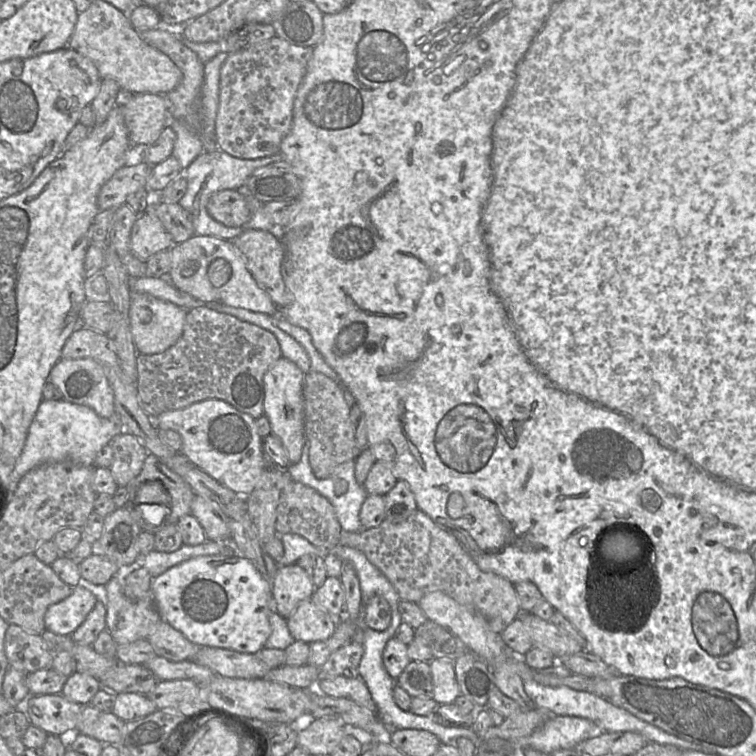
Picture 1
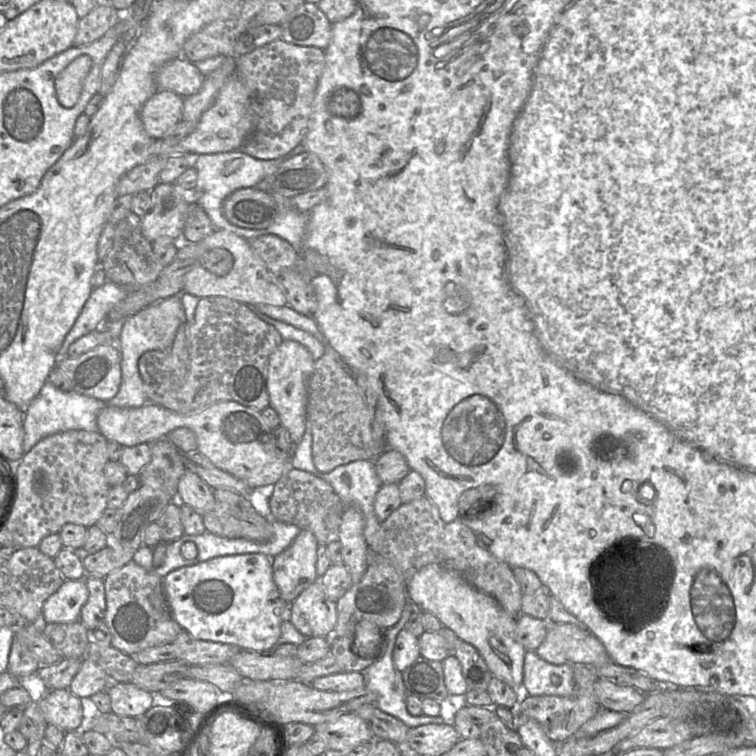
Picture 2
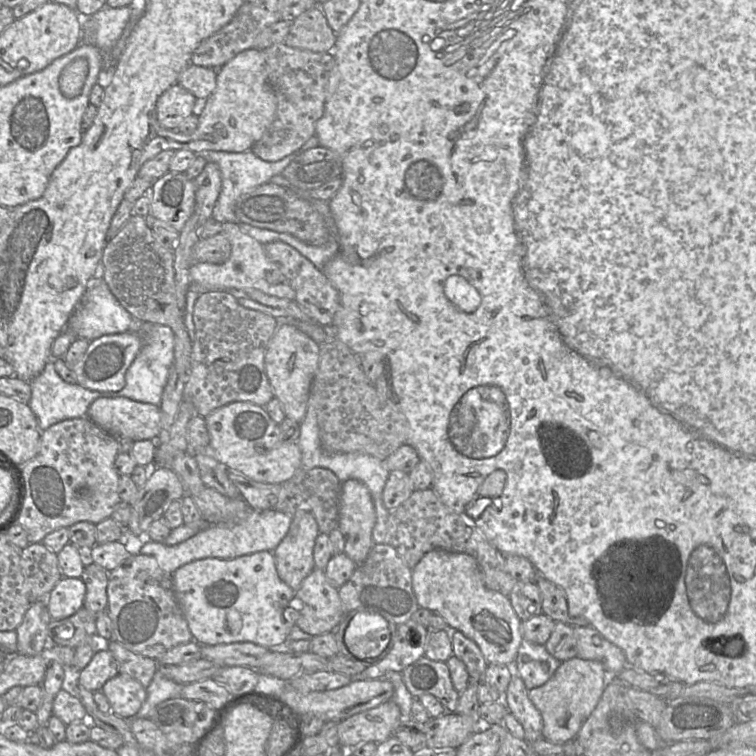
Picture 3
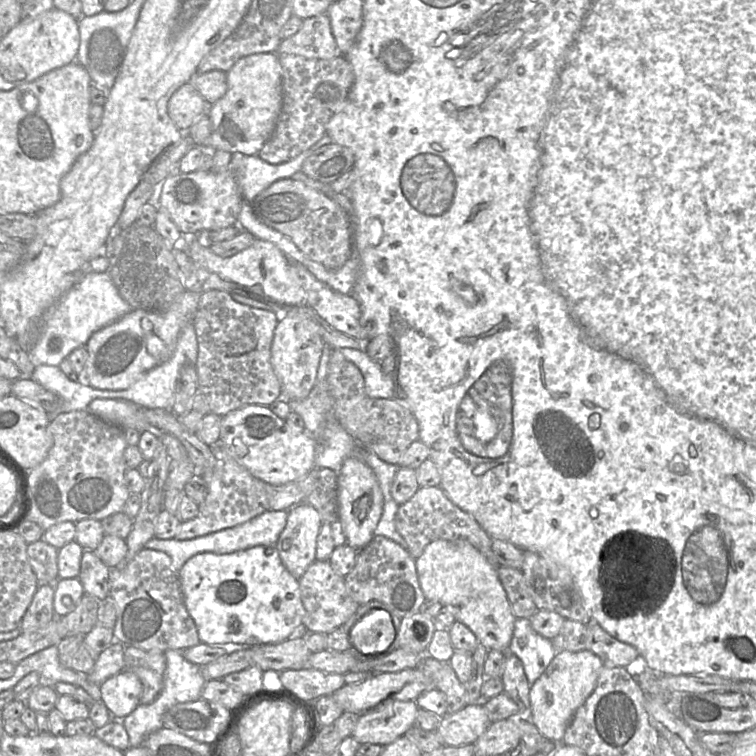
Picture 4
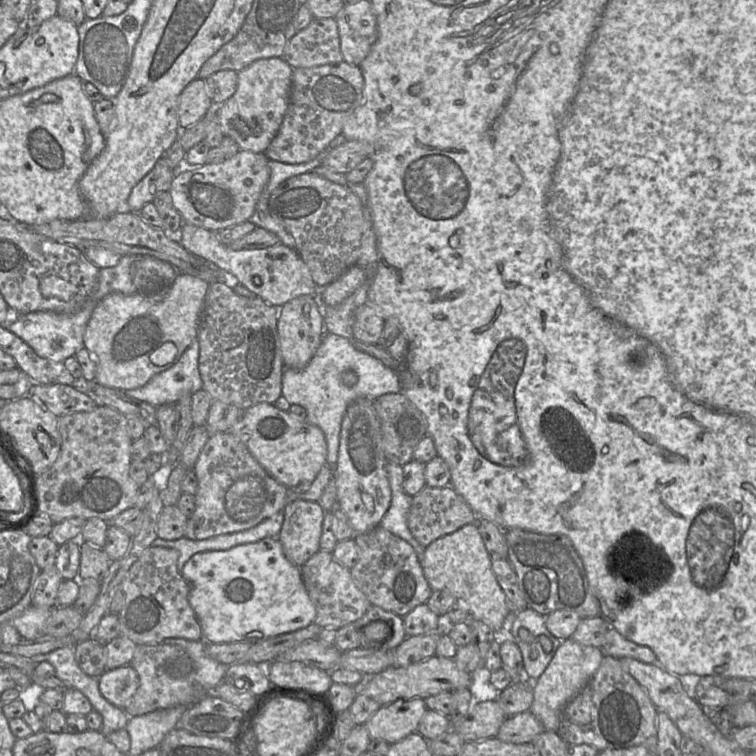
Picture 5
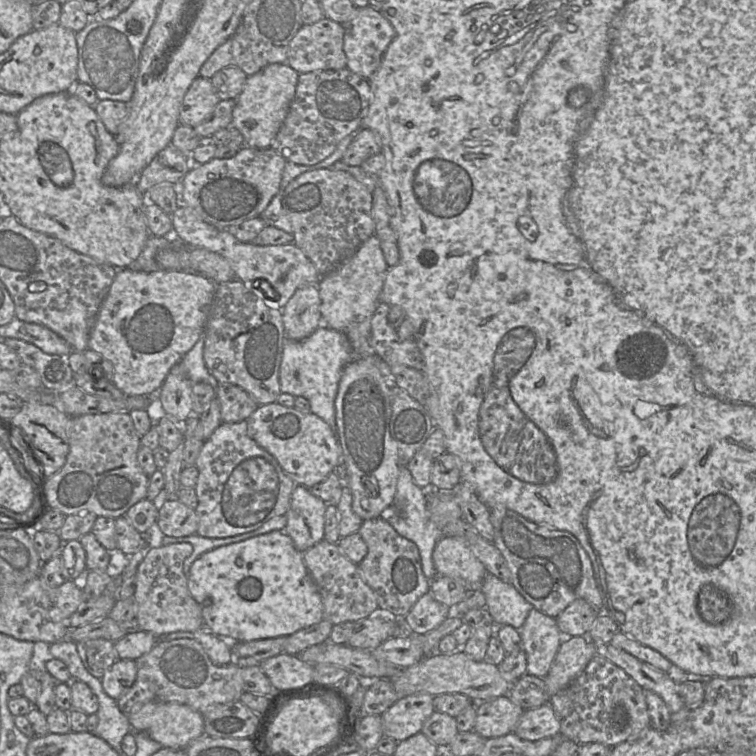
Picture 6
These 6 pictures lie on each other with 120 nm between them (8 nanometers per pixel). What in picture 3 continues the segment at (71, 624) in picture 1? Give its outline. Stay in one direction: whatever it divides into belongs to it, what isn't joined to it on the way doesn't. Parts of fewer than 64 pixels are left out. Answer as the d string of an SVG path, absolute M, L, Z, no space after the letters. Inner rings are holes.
M62 577L46 598L52 620L75 614L84 606L86 586L81 578Z

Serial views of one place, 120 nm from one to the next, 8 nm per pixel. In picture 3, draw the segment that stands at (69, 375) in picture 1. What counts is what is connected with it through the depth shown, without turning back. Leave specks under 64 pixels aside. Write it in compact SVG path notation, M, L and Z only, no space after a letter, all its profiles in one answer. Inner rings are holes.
M133 331L105 335L90 341L83 356L69 368L76 375L77 384L84 388L99 392L118 392L124 388L126 371L137 357L141 347L141 339Z

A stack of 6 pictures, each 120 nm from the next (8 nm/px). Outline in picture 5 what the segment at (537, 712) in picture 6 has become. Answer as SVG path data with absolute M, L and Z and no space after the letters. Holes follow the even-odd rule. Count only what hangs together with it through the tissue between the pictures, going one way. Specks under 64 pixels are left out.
M531 711L508 717L501 725L496 738L513 744L530 743L543 733L545 727Z

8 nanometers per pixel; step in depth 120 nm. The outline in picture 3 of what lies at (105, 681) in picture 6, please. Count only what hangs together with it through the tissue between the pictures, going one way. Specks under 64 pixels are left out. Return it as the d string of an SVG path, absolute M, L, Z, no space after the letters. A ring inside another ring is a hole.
M118 674L100 690L108 699L111 712L125 720L135 718L146 699L147 688L136 679Z

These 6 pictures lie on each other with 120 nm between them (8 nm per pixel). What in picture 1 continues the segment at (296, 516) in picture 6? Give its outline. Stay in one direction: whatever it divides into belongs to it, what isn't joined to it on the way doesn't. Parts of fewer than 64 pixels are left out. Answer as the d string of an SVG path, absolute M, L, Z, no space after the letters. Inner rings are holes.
M304 555L295 563L286 566L279 566L276 575L272 581L273 609L282 617L287 619L298 604L306 599L311 598L315 591L313 584L313 566L314 556Z

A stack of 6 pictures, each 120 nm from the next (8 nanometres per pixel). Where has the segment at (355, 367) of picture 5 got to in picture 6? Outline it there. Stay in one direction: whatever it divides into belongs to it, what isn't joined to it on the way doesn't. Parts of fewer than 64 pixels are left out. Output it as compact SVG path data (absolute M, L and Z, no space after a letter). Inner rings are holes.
M326 326L317 328L303 340L286 338L279 372L281 393L302 396L310 403L310 411L336 430L335 399L343 369L356 358L347 336Z

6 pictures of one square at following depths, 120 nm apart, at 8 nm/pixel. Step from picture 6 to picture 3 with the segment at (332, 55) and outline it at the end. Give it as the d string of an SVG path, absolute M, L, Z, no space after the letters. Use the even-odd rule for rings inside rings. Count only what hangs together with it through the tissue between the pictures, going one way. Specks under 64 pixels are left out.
M315 6L291 22L285 45L317 53L332 52L337 35L330 28L326 16Z

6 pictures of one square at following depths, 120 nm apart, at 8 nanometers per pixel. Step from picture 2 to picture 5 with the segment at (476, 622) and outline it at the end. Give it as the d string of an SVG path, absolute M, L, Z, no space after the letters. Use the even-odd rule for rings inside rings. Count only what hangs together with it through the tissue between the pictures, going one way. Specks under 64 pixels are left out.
M477 523L465 525L457 531L430 543L425 548L421 567L432 591L443 590L450 592L457 601L463 601L466 604L470 619L479 620L488 625L493 631L498 633L497 639L505 637L508 615L511 611L509 610L506 596L492 571L491 558L480 536Z

